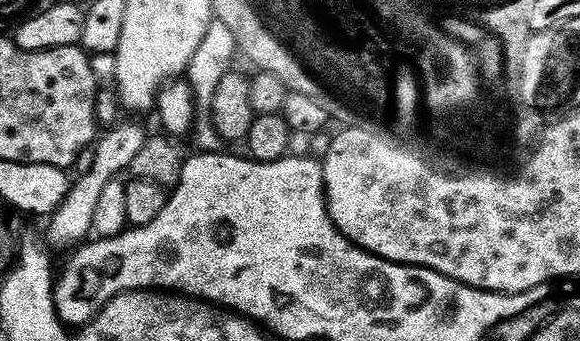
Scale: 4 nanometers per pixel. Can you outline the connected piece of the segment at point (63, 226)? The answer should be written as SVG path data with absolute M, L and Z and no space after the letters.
M120 122L103 134L104 131L95 139L94 145L91 147L94 162L90 170L79 175L69 185L62 204L58 204L58 208L47 215L49 242L47 245L49 247L68 246L67 248L72 248L89 237L94 208L99 194L102 193L102 188L106 188L106 184L117 181L121 177L120 173L123 175L127 171L130 160L134 160L136 153L142 149L146 137L146 131L136 122Z

